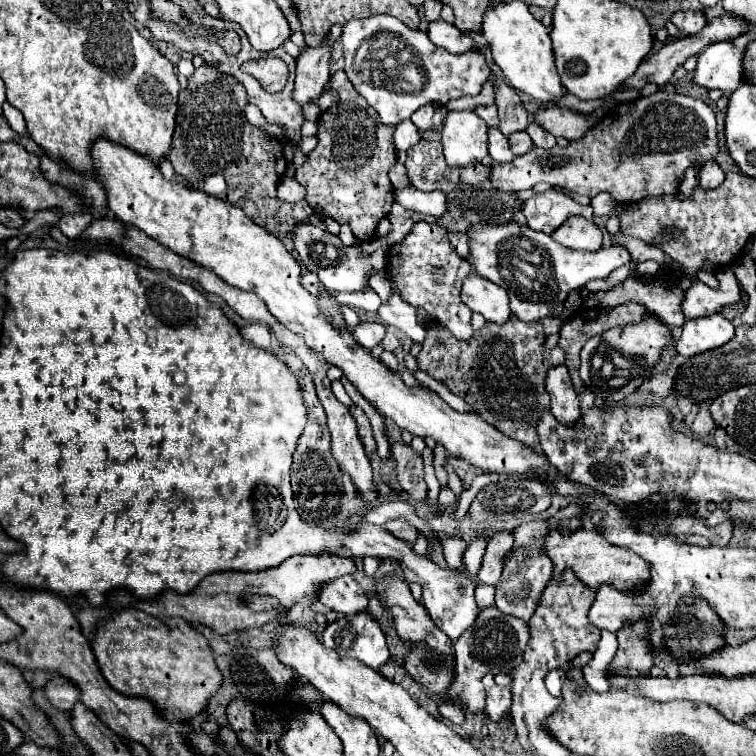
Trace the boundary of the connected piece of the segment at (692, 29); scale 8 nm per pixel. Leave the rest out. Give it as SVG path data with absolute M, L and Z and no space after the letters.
M678 11L672 15L672 23L680 29L682 35L694 35L698 33L706 23L706 15L702 11Z

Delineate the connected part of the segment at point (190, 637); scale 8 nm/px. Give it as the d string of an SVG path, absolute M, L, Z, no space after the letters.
M126 609L98 625L92 649L104 679L126 697L148 699L166 721L188 723L198 717L222 685L208 639L178 617L152 617Z

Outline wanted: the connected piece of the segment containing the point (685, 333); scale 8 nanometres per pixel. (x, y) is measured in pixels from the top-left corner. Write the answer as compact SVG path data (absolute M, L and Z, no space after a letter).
M712 313L698 319L688 319L682 327L682 335L676 341L678 355L690 359L710 349L722 347L734 339L734 325L720 313Z

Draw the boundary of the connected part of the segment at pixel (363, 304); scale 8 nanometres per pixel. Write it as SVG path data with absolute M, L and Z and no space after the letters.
M371 288L366 289L364 292L339 292L335 297L340 305L352 307L352 309L364 309L364 311L370 311L370 313L376 313L382 305L380 297Z

